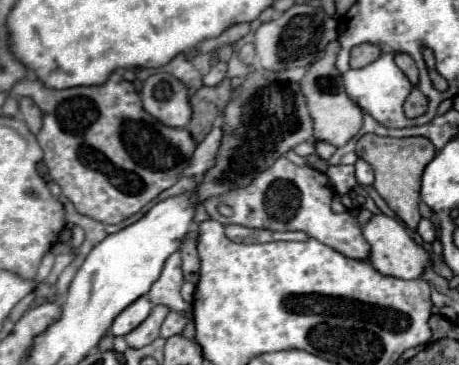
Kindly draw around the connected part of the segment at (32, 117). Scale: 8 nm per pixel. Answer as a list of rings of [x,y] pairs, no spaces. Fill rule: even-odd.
[[[23,97],[19,101],[19,109],[21,109],[21,115],[23,115],[23,121],[27,123],[27,127],[37,133],[41,129],[41,119],[43,119],[43,113],[39,111],[39,107],[29,99],[29,97]]]

